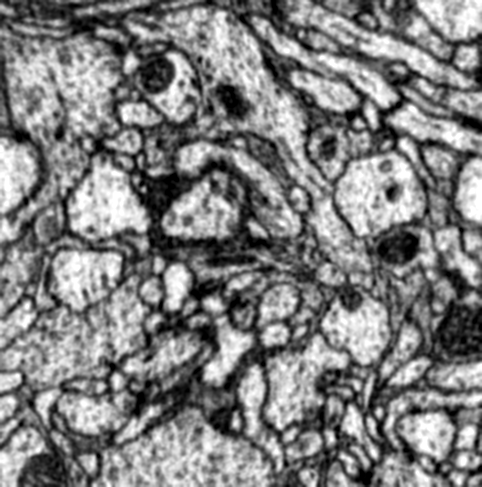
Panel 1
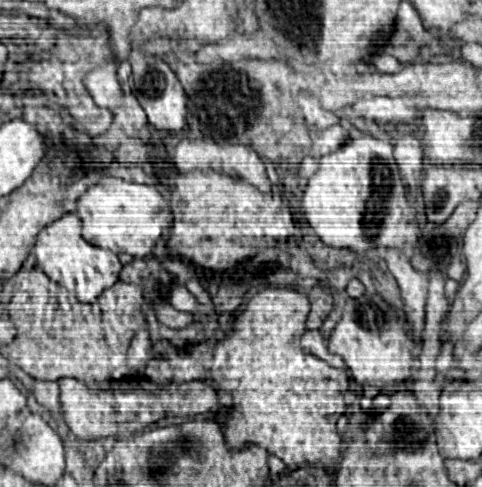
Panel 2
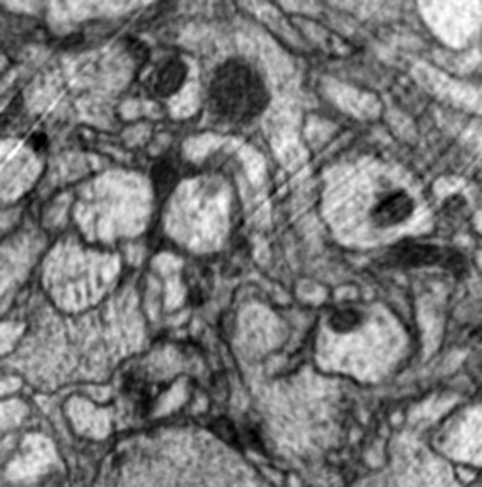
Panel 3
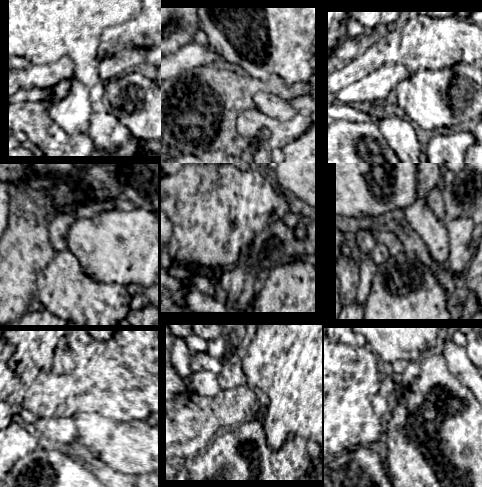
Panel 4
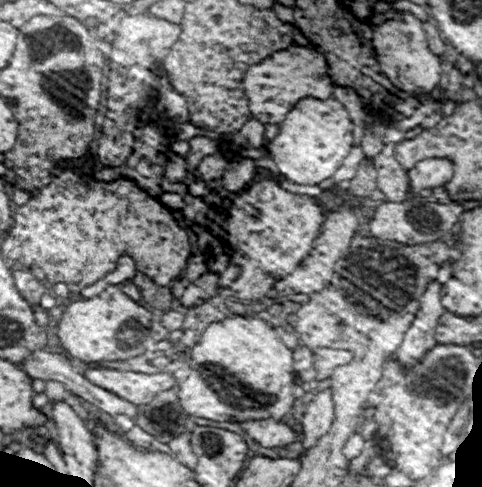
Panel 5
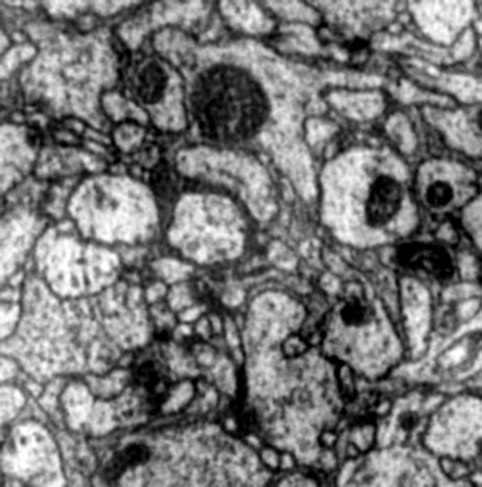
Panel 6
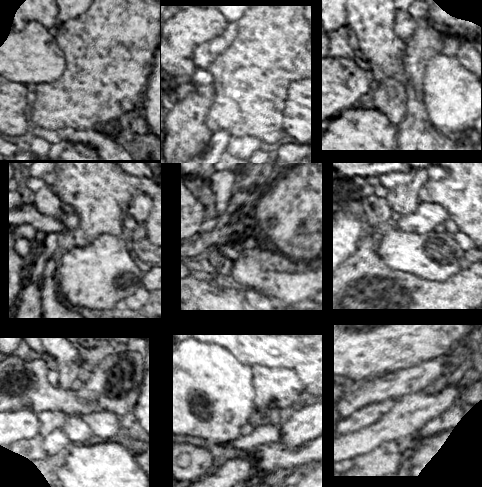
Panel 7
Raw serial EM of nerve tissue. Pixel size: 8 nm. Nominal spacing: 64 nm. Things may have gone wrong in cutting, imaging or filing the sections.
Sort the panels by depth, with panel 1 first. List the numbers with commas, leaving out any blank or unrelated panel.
1, 7, 3, 6, 5, 2, 4

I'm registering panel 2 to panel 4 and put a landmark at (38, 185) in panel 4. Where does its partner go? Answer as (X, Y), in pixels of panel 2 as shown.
(74, 146)

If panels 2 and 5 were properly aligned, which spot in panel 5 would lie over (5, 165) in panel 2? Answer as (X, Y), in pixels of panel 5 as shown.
(400, 52)

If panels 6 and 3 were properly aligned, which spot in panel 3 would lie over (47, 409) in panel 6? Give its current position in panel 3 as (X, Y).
(52, 417)

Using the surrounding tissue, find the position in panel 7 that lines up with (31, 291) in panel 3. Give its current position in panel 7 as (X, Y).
(349, 47)

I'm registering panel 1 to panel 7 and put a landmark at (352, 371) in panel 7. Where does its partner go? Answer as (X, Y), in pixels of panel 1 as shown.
(285, 79)

